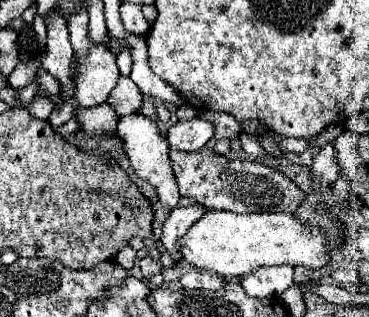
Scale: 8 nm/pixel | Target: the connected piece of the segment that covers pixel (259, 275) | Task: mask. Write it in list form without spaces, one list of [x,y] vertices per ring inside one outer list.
[[[272,265],[272,267],[258,267],[256,271],[242,275],[238,279],[250,297],[272,297],[280,295],[294,283],[292,273],[294,271],[288,265]]]

